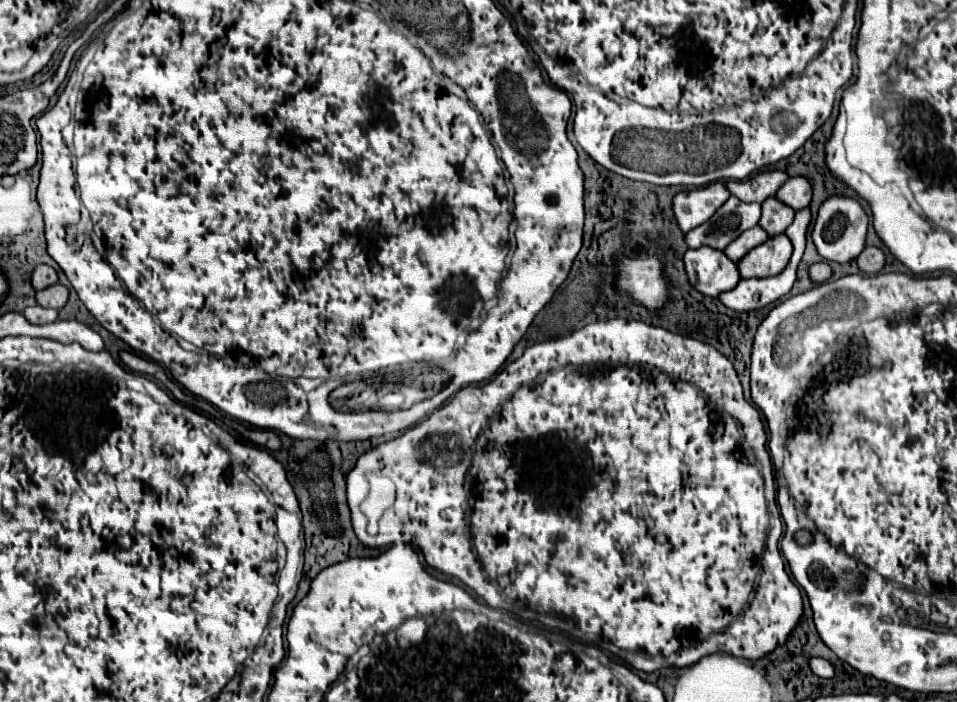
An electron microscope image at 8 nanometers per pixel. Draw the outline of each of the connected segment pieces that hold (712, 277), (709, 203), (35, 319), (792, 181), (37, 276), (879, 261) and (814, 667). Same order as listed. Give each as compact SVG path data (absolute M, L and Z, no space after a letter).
M713 247L687 249L685 271L691 285L703 295L711 297L733 289L741 279L737 263L731 261L723 251L717 251Z
M715 181L701 189L689 189L681 191L673 199L673 211L677 217L677 223L683 233L689 233L691 229L703 225L711 219L711 215L729 199L729 189L725 183Z
M27 307L23 311L23 315L27 317L29 323L37 323L37 325L45 325L45 323L53 323L59 319L59 311L57 309L45 309L45 307Z
M797 175L797 177L789 177L783 183L783 187L777 191L775 197L797 211L797 209L803 209L811 203L811 195L813 195L811 181L803 175Z
M37 265L33 271L33 277L31 277L31 283L33 283L35 291L41 291L49 285L55 285L57 283L57 271L51 265Z
M865 247L861 251L861 255L857 257L857 265L859 265L859 269L863 273L869 273L869 275L879 273L883 269L883 265L885 265L883 249L879 249L879 247Z
M811 659L811 671L819 677L825 677L825 679L835 677L835 667L829 661L823 661L823 659Z

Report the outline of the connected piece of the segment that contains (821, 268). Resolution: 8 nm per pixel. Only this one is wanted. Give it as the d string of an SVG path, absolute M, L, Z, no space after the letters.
M821 261L821 263L813 263L809 267L809 275L815 283L825 283L829 277L831 277L831 267L827 261Z

